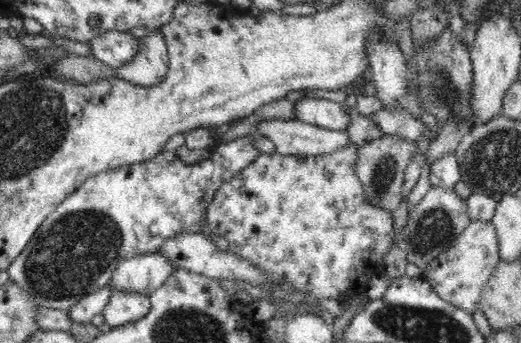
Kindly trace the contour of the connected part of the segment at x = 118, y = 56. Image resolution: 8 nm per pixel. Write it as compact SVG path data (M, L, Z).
M108 31L89 42L91 56L103 61L112 69L127 64L137 55L140 40L131 36L130 32Z

